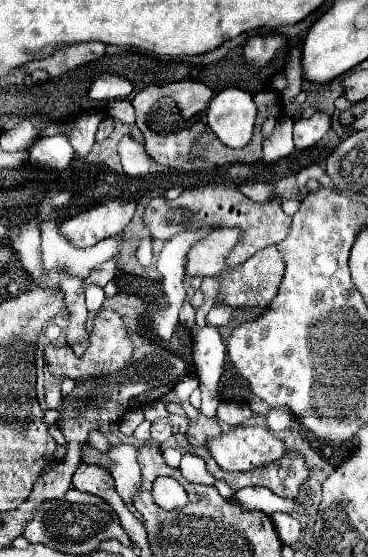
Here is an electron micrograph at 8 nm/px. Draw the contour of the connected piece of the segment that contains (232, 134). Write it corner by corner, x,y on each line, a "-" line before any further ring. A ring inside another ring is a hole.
225,88
207,108
209,128
229,148
243,148
251,140
255,118
253,96
241,88

